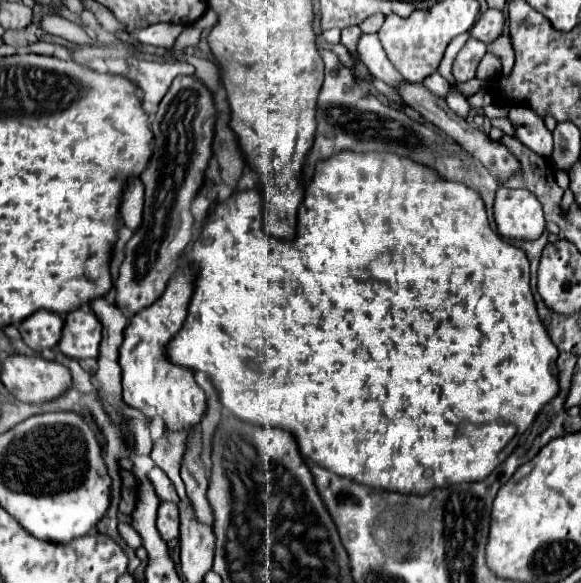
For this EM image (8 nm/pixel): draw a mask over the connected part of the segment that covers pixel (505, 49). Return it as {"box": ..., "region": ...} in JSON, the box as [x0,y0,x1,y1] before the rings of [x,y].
{"box":[487,34,515,74],"region":[[[503,34],[495,42],[487,44],[487,52],[493,54],[493,56],[497,56],[503,62],[503,70],[501,70],[503,74],[509,74],[511,72],[515,56],[513,56],[513,46],[511,46],[511,40],[509,40],[507,34]]]}

